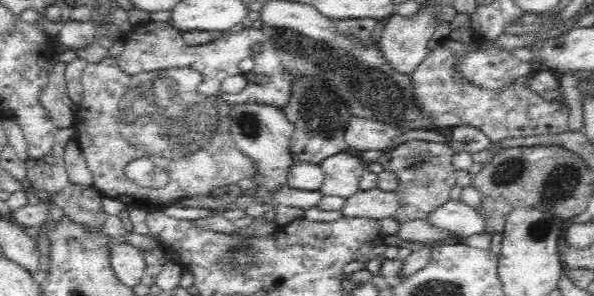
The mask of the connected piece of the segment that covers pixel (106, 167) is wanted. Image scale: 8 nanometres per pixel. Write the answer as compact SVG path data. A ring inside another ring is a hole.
M105 58L105 60L99 62L99 64L87 64L87 67L85 67L85 70L81 75L83 98L81 99L81 102L78 103L78 109L74 113L74 123L72 126L75 130L74 139L87 161L89 170L93 173L93 187L101 195L117 199L129 207L145 209L147 211L157 211L169 206L170 204L178 203L182 198L195 198L195 196L201 196L201 194L214 192L217 188L221 188L221 186L237 184L239 180L252 178L257 170L256 164L239 150L239 147L230 135L229 108L231 106L222 99L215 98L215 96L205 97L203 94L199 94L198 86L200 85L200 82L201 73L190 68L153 70L152 73L139 73L135 76L131 76L121 70L121 67L117 64L116 58ZM142 156L148 156L148 158L151 158L159 168L163 169L169 175L169 180L166 182L165 186L161 188L140 187L138 184L135 184L132 180L129 180L126 177L124 170L127 164L132 160L141 158Z

